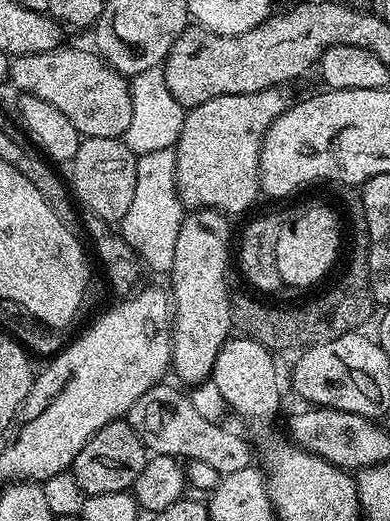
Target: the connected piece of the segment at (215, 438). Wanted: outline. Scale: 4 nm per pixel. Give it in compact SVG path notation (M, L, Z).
M160 381L151 387L127 410L125 422L131 426L133 433L141 437L141 441L147 447L151 455L173 455L180 461L206 461L210 467L217 469L217 473L222 477L229 473L238 473L240 469L252 466L251 451L253 455L253 443L250 443L243 435L238 435L235 431L230 431L227 427L222 427L219 423L214 423L207 415L202 415L181 392L178 386L170 387L167 381Z

